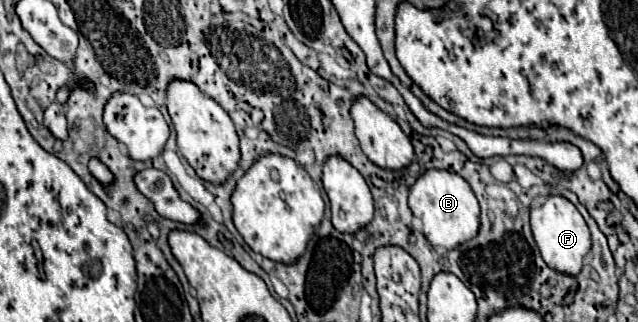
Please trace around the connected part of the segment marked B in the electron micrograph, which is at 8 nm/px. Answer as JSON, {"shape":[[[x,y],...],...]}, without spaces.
{"shape":[[[427,169],[421,177],[417,177],[417,181],[409,187],[409,207],[411,207],[413,215],[423,221],[423,233],[433,247],[455,249],[459,243],[465,243],[465,241],[473,239],[479,231],[479,203],[477,203],[477,197],[475,197],[471,185],[461,175],[457,175],[453,171]]]}

